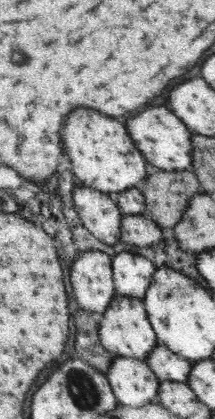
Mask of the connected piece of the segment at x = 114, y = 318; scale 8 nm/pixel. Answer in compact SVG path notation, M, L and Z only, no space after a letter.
M114 295L109 306L102 313L97 328L98 344L114 356L144 360L146 355L156 347L157 339L152 324L146 314L144 302L140 298Z

